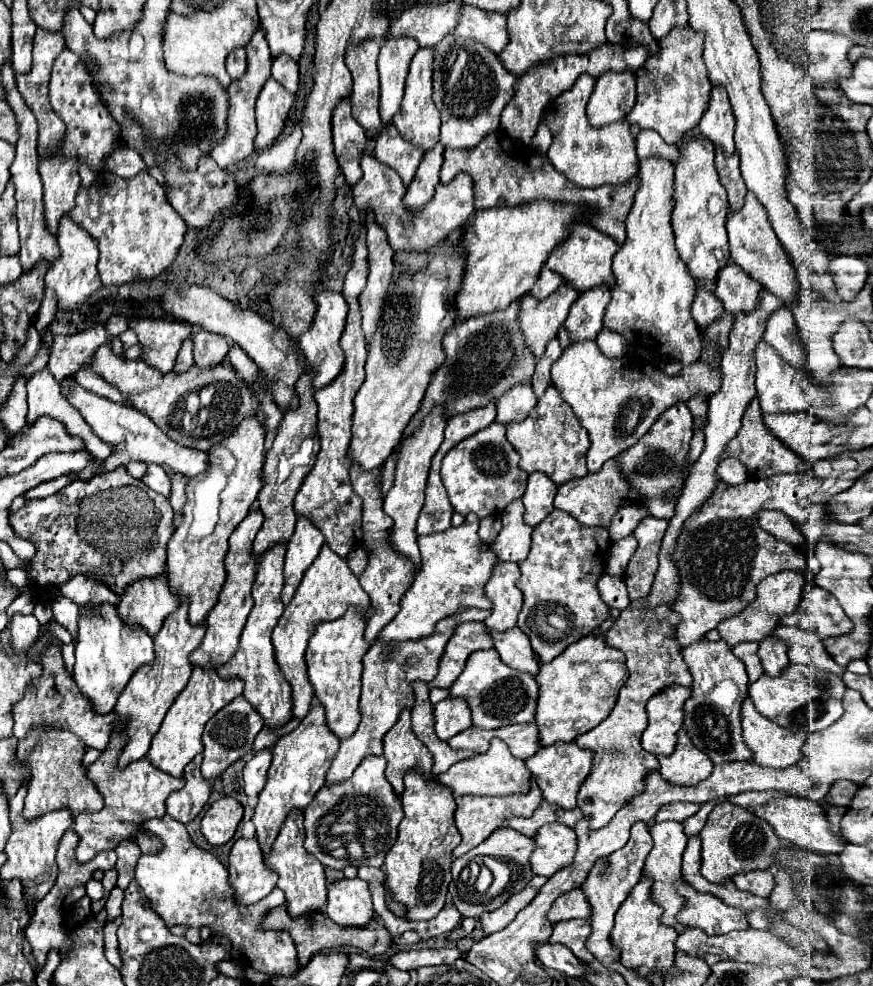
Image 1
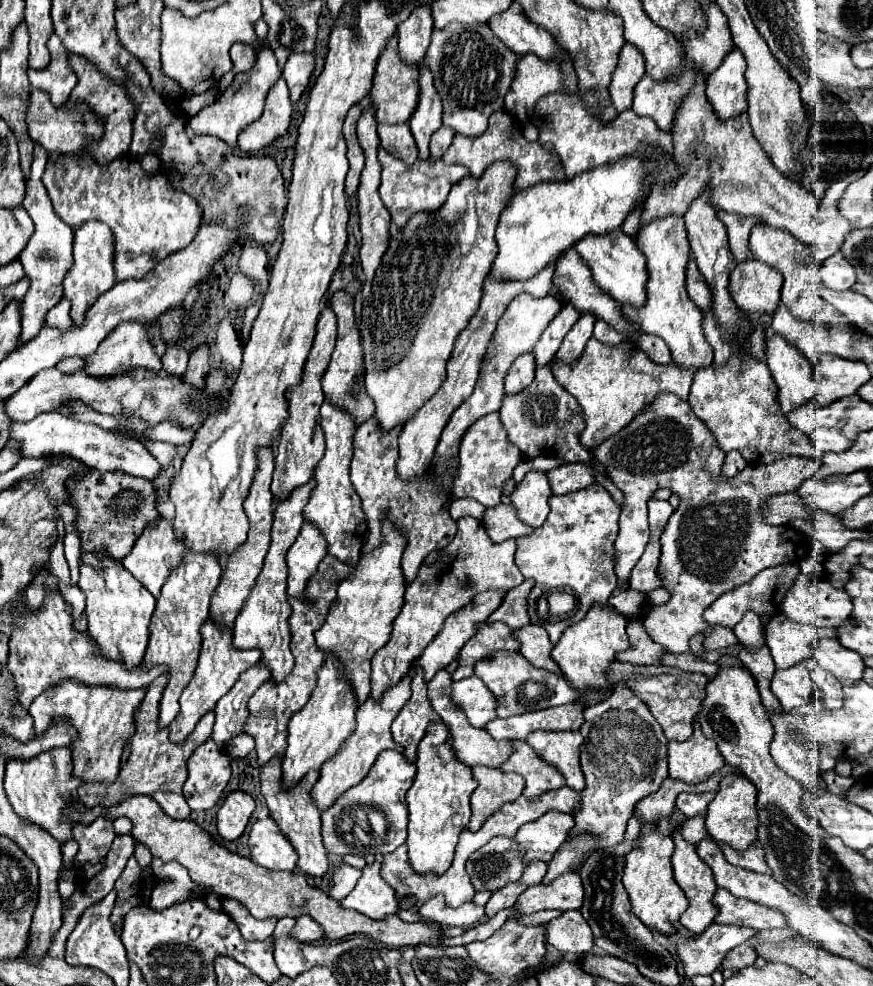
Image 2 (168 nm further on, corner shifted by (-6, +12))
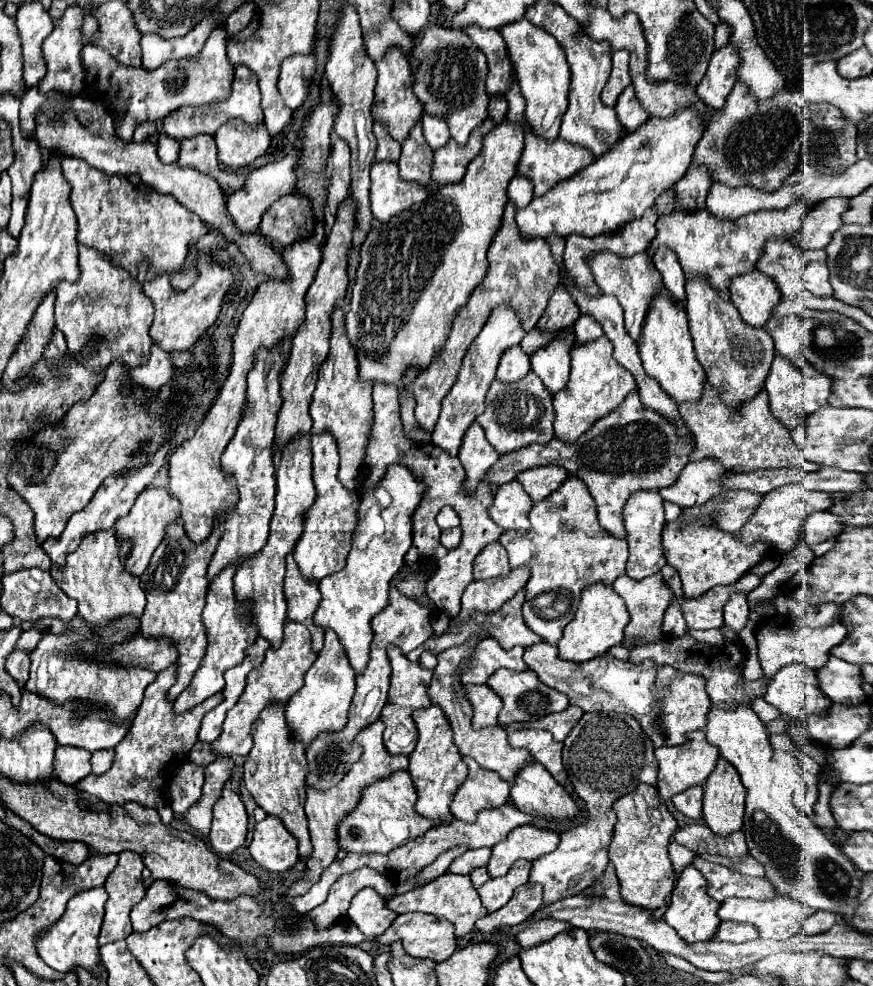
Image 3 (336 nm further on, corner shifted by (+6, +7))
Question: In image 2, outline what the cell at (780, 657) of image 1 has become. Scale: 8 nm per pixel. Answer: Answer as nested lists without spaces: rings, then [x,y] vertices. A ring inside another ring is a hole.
[[[776,614],[766,626],[766,646],[770,648],[776,668],[790,668],[812,656],[812,642],[822,636],[836,638],[834,630],[800,624],[784,614]]]

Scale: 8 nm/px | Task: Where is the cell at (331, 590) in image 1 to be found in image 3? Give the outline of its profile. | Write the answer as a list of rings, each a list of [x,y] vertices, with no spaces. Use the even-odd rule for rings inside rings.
[[[288,621],[284,625],[284,641],[280,643],[278,649],[268,649],[262,665],[258,669],[252,669],[246,679],[246,689],[240,695],[238,703],[226,713],[226,721],[222,725],[222,733],[216,741],[210,743],[212,753],[216,755],[240,755],[246,757],[250,747],[252,747],[252,723],[258,719],[258,713],[270,705],[270,701],[288,701],[302,685],[304,685],[304,673],[312,667],[316,655],[310,649],[310,639],[308,631],[302,623],[292,623]]]

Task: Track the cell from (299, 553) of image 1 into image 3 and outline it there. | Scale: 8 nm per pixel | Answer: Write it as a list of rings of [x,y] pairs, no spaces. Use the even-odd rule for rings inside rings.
[[[292,555],[286,557],[286,579],[284,579],[284,595],[288,601],[288,621],[298,621],[306,625],[310,631],[310,641],[312,641],[312,651],[318,653],[324,643],[324,629],[316,627],[312,623],[312,615],[320,605],[320,591],[318,583],[308,581],[302,577],[296,561]]]

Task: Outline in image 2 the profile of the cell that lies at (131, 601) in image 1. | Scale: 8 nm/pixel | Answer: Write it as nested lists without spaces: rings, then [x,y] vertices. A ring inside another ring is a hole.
[[[160,518],[160,522],[158,522],[156,526],[144,528],[142,536],[136,540],[132,552],[124,558],[122,566],[124,566],[154,598],[158,598],[164,580],[172,574],[172,568],[176,568],[176,564],[180,564],[180,558],[182,558],[184,550],[186,550],[186,546],[184,546],[180,540],[176,540],[176,536],[174,536],[172,526],[168,524],[168,520],[166,520],[166,518]]]

